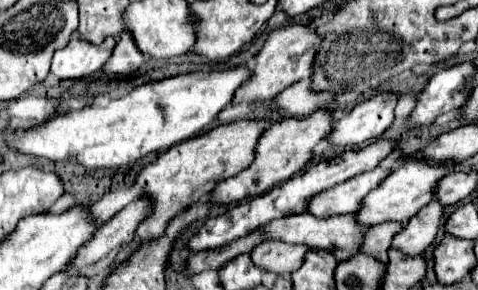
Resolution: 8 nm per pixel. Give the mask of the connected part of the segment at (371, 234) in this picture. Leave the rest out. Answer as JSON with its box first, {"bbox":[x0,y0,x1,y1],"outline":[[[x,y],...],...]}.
{"bbox":[362,223,406,263],"outline":[[[378,223],[366,231],[362,253],[374,255],[378,261],[388,263],[388,249],[392,247],[394,235],[404,229],[406,223]]]}

